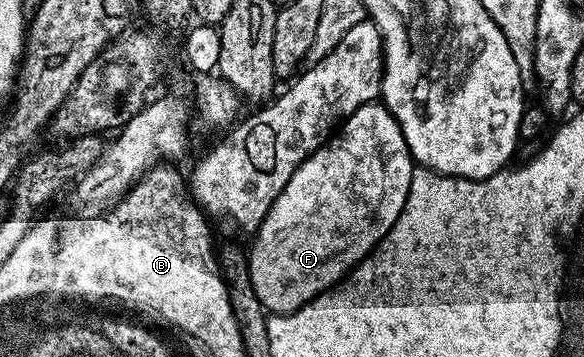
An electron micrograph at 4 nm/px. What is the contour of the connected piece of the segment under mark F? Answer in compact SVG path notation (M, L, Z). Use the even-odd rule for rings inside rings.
M379 101L367 102L343 119L338 132L318 147L298 167L294 176L290 176L286 188L282 188L278 200L274 200L270 212L264 217L256 247L252 254L250 250L247 255L248 274L252 278L252 285L262 288L265 311L270 314L291 314L337 285L356 263L367 258L402 212L413 169L414 159L402 128L387 106Z

